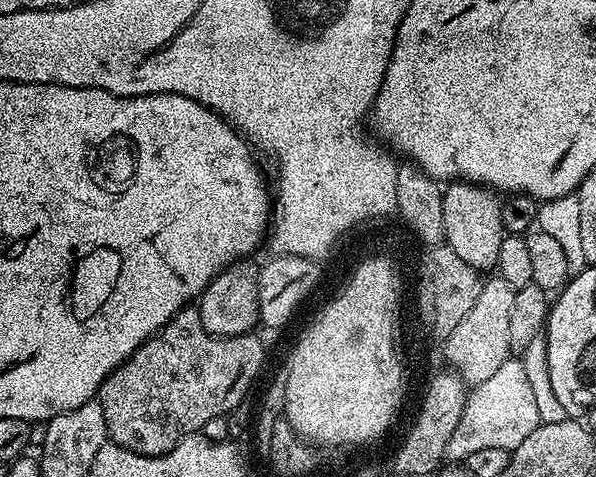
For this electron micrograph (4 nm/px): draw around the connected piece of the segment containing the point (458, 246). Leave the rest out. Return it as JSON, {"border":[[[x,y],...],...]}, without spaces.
{"border":[[[460,180],[450,181],[443,193],[444,245],[451,247],[465,263],[471,264],[471,268],[478,272],[492,271],[499,260],[499,244],[503,244],[506,236],[501,219],[501,198],[478,183]]]}

